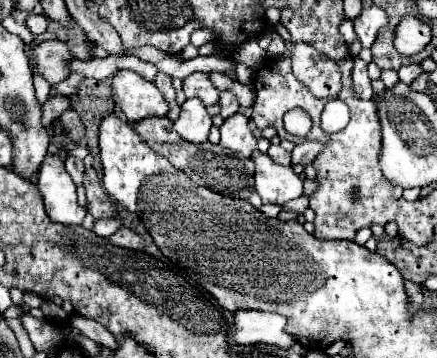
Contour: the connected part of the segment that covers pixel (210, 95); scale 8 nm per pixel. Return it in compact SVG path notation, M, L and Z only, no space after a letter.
M194 72L188 78L184 78L182 90L184 90L186 98L198 98L198 100L202 100L204 106L216 104L218 96L220 96L220 92L214 88L208 74L204 74L204 72Z

